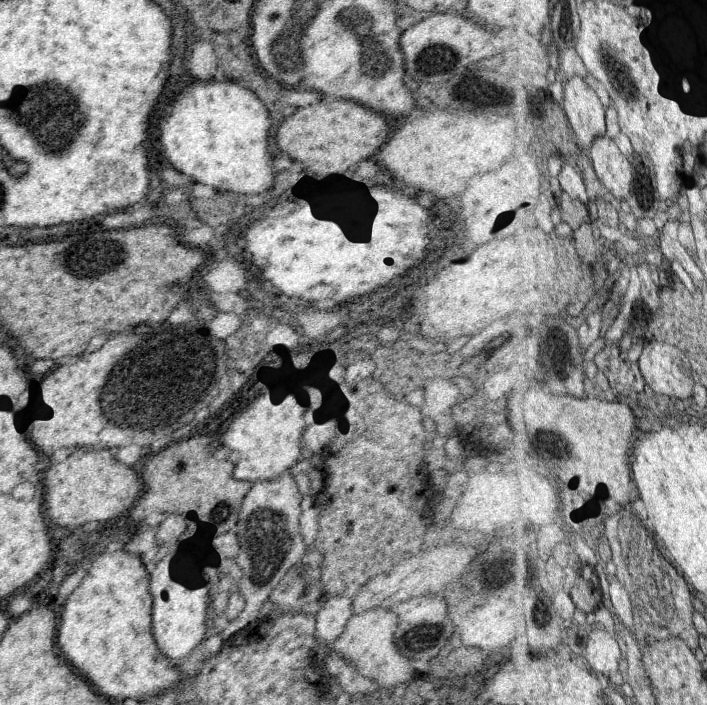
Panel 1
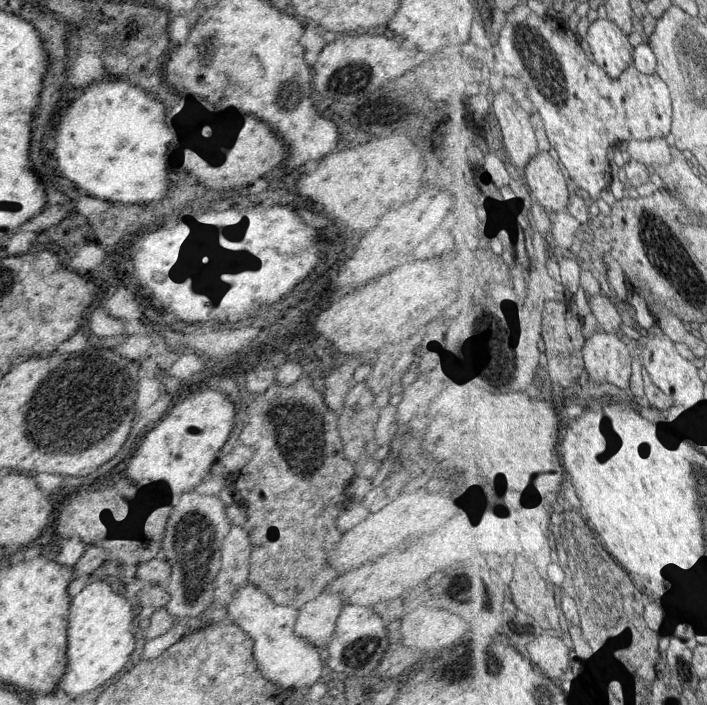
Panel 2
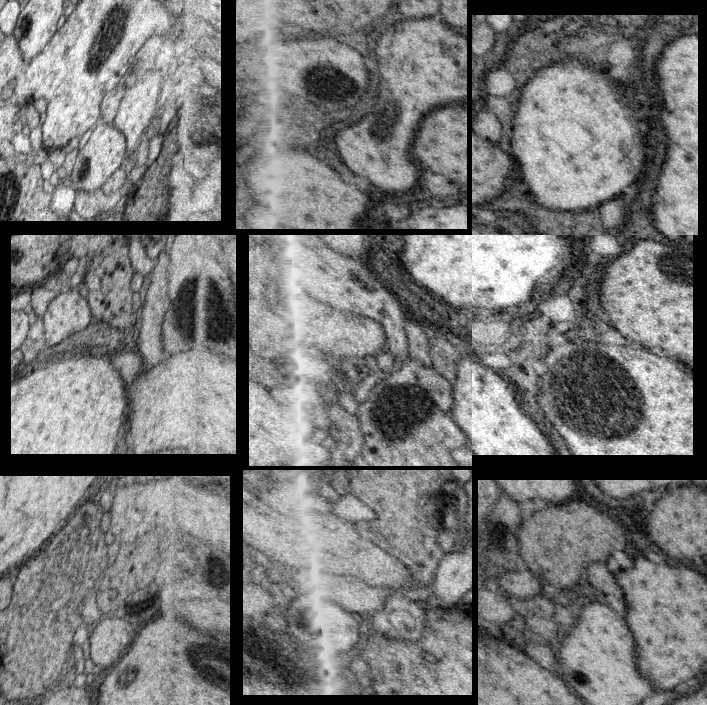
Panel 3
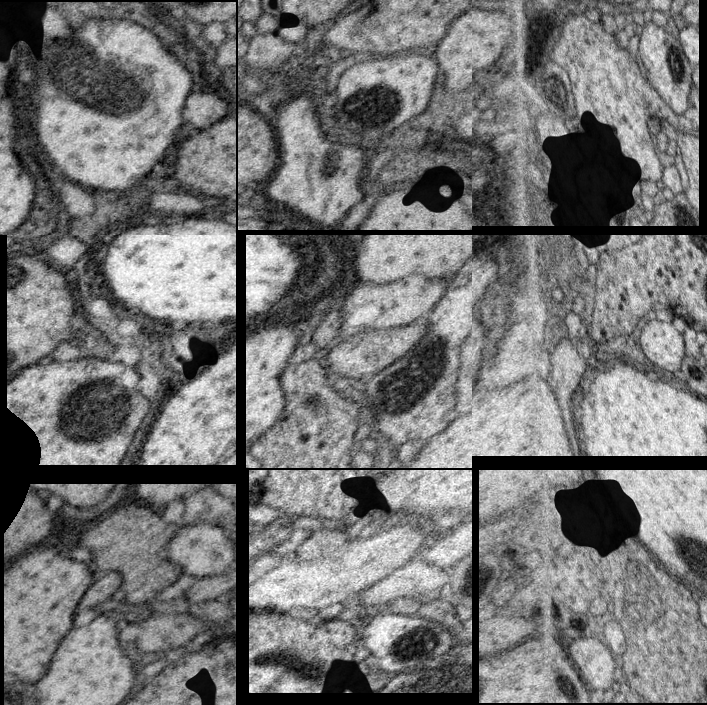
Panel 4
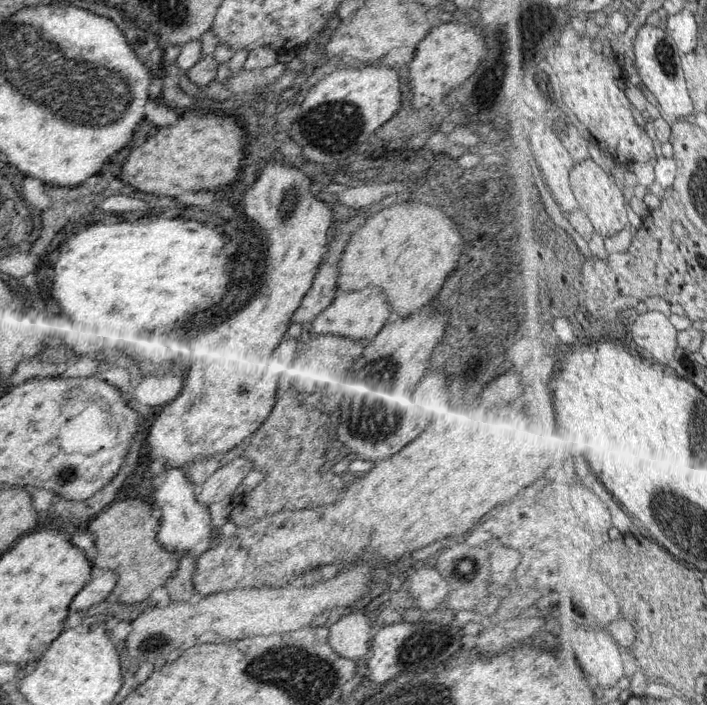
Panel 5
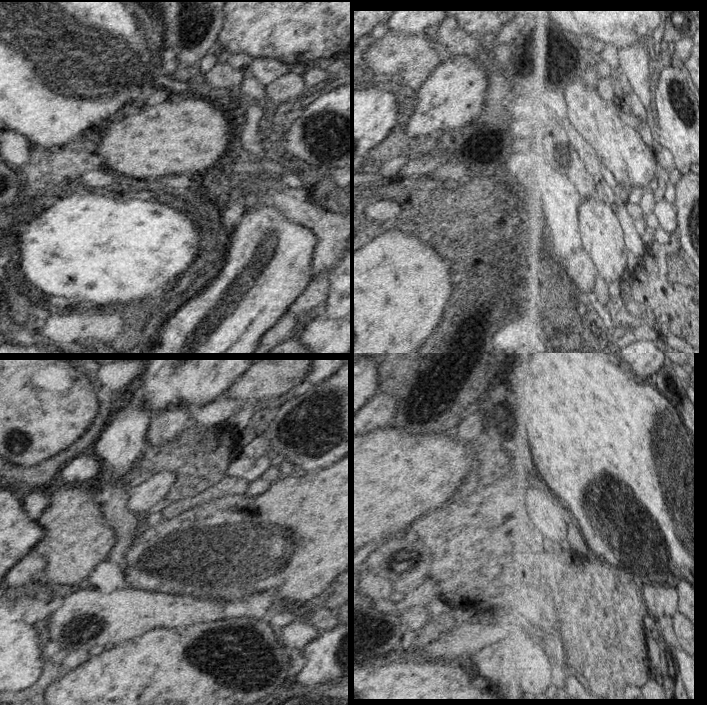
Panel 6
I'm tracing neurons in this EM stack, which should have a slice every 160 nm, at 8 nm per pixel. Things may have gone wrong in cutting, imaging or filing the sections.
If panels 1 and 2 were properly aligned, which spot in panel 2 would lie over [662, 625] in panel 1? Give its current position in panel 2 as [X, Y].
[620, 623]

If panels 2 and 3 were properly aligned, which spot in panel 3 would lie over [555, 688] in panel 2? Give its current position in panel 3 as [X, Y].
[92, 673]

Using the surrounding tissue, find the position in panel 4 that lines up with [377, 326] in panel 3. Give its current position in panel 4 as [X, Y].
[372, 334]

